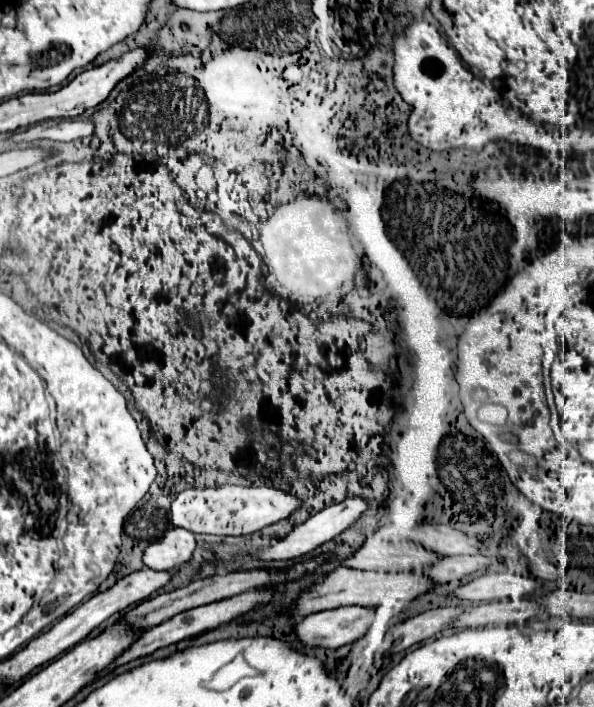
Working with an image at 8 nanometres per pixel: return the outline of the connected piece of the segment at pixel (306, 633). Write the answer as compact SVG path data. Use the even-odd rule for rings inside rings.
M342 606L316 612L294 624L294 634L306 648L340 648L366 634L374 624L376 610L360 606Z

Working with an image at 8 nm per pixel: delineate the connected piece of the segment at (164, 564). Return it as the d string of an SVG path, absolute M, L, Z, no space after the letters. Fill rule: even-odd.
M172 528L164 534L160 542L150 544L142 552L144 568L148 570L176 570L180 564L190 560L192 550L196 548L194 534L190 530Z

